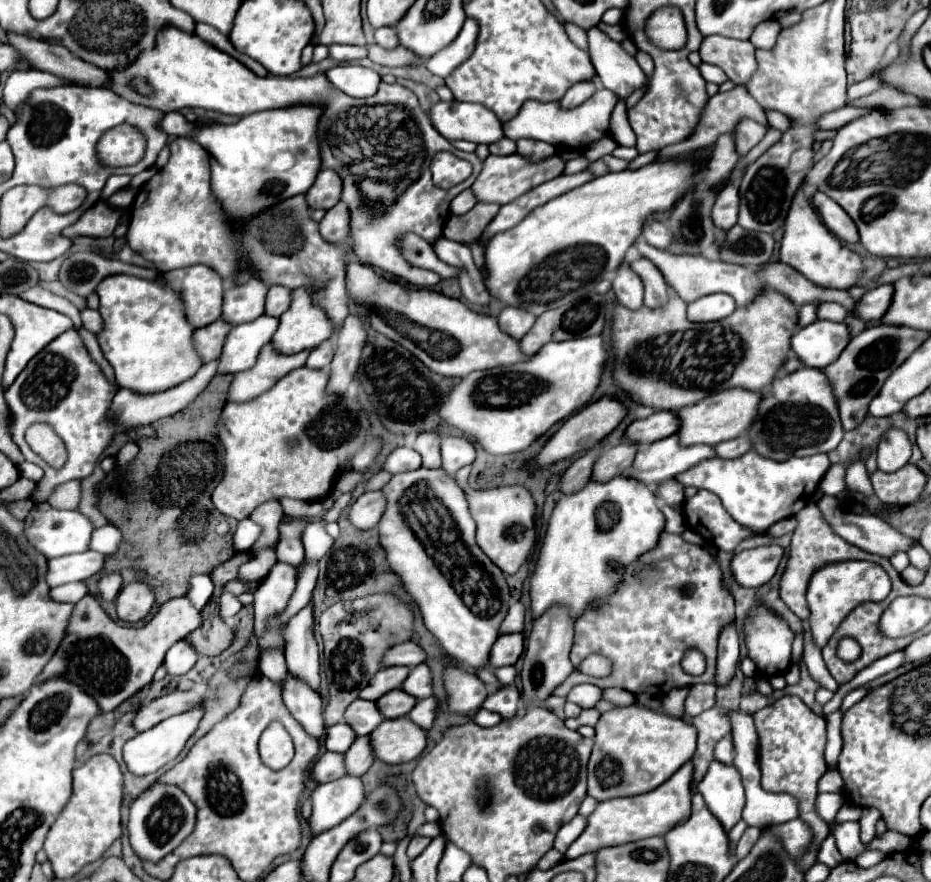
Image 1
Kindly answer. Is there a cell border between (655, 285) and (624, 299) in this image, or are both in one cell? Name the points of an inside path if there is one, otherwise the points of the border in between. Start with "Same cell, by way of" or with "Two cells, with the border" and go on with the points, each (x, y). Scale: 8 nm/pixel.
Two cells, with the border (629, 261), (629, 268), (632, 269), (632, 271), (634, 271), (634, 273), (636, 273), (638, 277), (640, 277), (642, 283), (644, 284), (644, 306)

